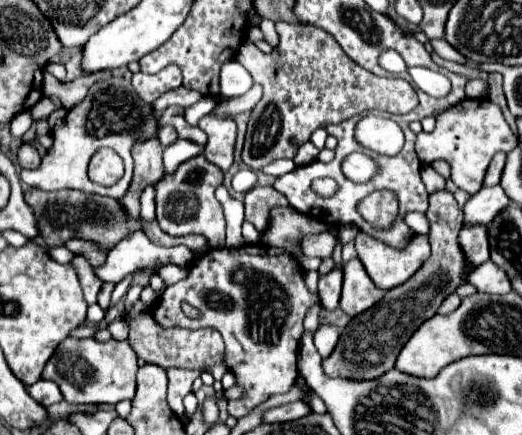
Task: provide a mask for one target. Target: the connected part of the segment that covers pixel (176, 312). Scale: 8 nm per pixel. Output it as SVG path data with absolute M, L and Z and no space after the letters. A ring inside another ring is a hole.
M250 245L248 249L208 249L204 255L196 257L188 267L188 277L170 285L164 295L152 307L152 319L164 329L200 329L200 327L214 327L220 331L226 351L224 351L224 365L228 371L234 373L236 385L244 389L240 399L230 401L228 413L232 417L244 417L250 413L258 403L266 401L272 395L288 393L298 377L296 359L298 359L298 343L302 337L302 321L306 309L316 303L316 297L304 285L304 269L298 267L282 249L262 249L260 245ZM186 301L196 307L202 317L198 321L188 319L182 313L180 303Z

